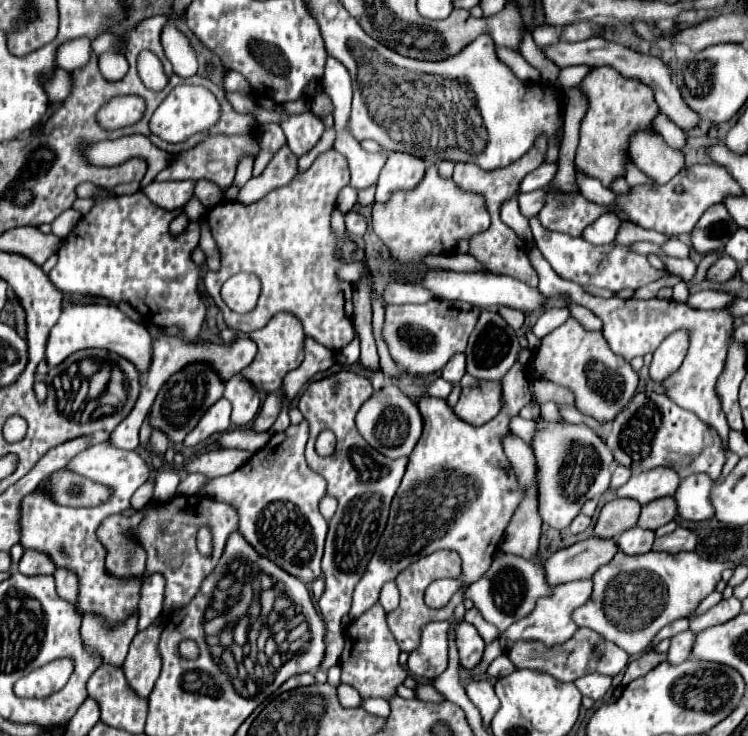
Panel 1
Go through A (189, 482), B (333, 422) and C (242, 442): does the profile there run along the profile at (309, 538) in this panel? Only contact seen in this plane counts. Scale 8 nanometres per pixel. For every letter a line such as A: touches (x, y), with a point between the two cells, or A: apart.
A: touches (204, 487)
B: touches (306, 461)
C: touches (264, 445)

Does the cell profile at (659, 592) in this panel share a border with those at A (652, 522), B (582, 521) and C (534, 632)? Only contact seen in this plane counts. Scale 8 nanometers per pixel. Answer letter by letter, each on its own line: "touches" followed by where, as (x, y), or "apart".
A: apart
B: apart
C: touches (581, 605)

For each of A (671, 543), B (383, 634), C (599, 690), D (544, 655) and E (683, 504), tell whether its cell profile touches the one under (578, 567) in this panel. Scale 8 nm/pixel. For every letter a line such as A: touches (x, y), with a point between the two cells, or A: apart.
A: apart
B: apart
C: apart
D: apart
E: apart

